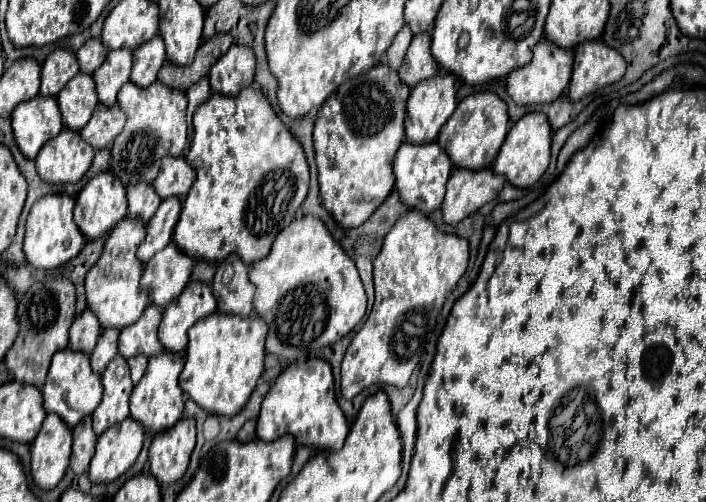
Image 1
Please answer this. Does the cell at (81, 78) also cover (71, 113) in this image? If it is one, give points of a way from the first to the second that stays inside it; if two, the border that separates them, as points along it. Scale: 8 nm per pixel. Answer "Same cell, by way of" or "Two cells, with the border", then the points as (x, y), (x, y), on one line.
Same cell, by way of (74, 85), (71, 97), (64, 109)

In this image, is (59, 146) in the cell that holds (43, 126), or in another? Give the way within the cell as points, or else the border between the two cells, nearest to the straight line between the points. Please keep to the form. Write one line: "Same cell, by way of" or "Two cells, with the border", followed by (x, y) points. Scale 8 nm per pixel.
Two cells, with the border (35, 160), (40, 149), (50, 139), (56, 137), (63, 128)

